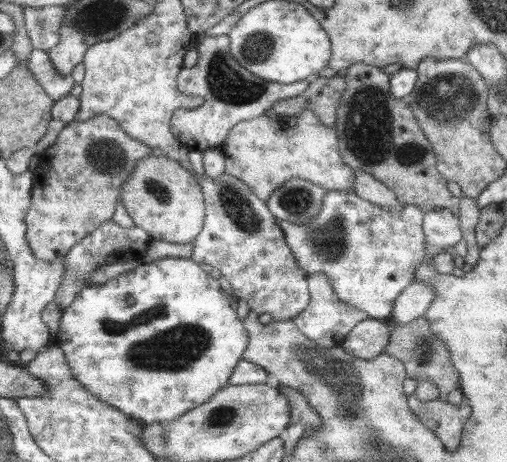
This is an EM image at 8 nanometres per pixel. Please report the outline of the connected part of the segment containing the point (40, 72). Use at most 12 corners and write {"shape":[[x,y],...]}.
{"shape":[[32,49],[26,69],[55,103],[67,97],[72,77],[58,75],[47,53]]}

